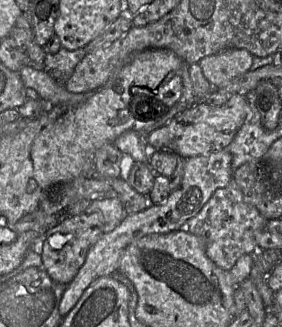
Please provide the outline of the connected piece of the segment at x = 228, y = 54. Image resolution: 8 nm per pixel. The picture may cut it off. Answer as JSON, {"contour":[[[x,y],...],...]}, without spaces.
{"contour":[[[226,49],[202,58],[198,64],[204,77],[217,89],[248,72],[253,57],[245,49]]]}

